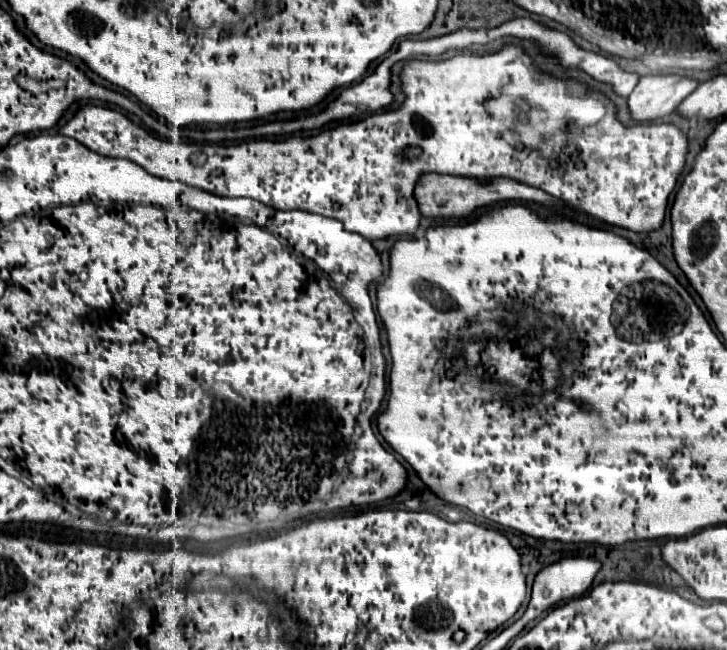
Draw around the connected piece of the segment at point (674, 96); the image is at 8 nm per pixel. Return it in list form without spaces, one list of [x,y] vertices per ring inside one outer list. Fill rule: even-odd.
[[[643,76],[627,98],[631,118],[637,122],[663,118],[671,114],[695,88],[697,82],[691,78]]]

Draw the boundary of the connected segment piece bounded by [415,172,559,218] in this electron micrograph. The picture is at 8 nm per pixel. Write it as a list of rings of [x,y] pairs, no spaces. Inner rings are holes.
[[[421,174],[415,186],[415,200],[423,216],[441,216],[441,218],[457,218],[467,216],[475,208],[489,206],[501,200],[525,200],[525,202],[539,202],[539,204],[555,204],[557,198],[549,196],[541,188],[511,180],[511,178],[495,178],[489,182],[471,180],[463,176],[447,176],[447,174]]]

